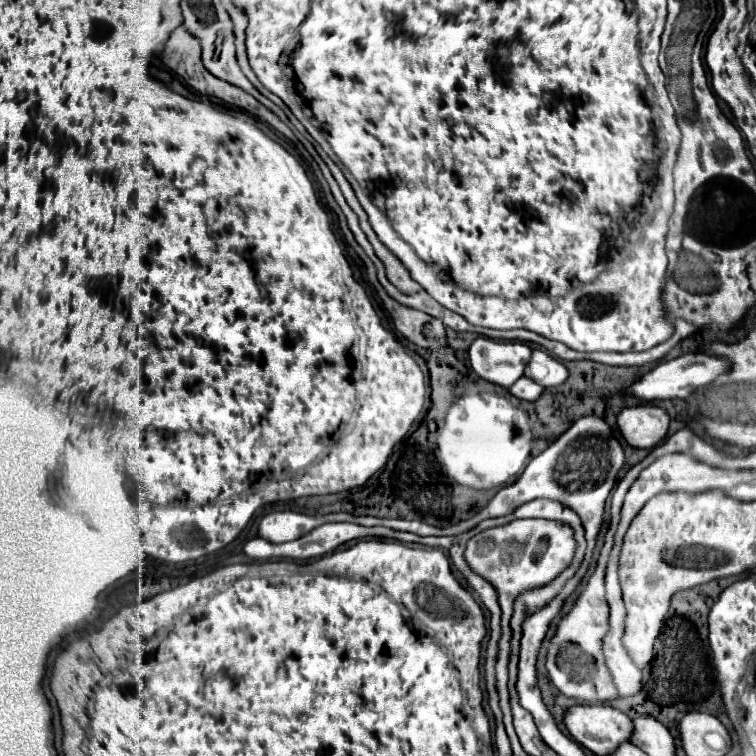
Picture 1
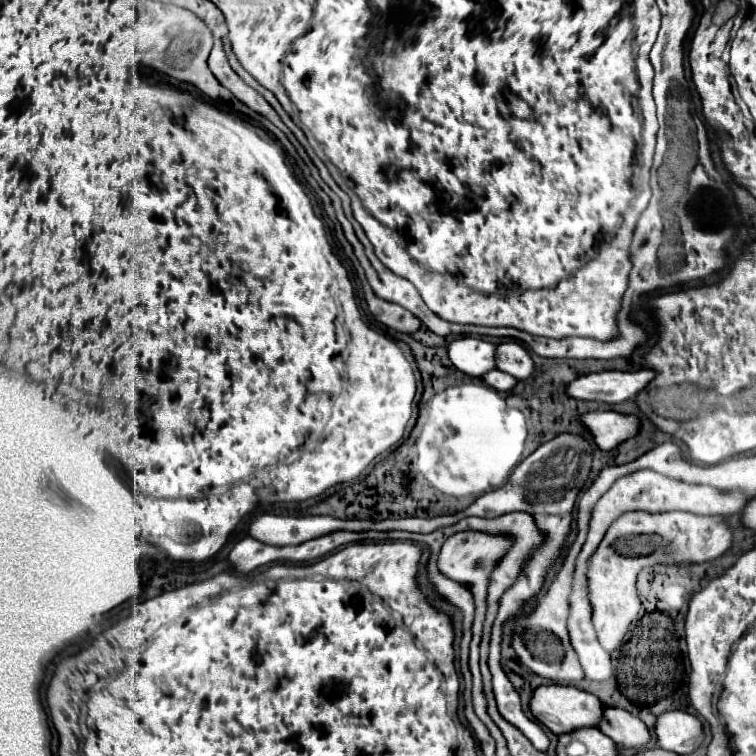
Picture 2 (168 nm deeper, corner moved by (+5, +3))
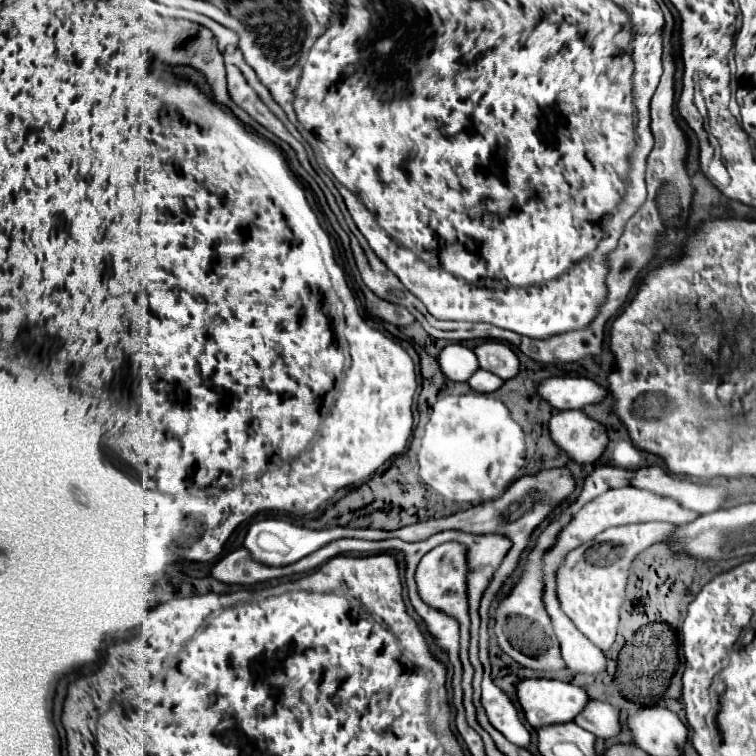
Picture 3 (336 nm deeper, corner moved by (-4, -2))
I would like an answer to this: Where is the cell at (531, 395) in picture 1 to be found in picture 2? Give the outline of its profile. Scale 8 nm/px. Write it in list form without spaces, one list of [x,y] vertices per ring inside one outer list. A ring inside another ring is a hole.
[[[491,371],[491,373],[483,375],[483,381],[497,391],[511,391],[513,385],[517,385],[517,379],[509,377],[507,373],[501,373],[501,371]]]

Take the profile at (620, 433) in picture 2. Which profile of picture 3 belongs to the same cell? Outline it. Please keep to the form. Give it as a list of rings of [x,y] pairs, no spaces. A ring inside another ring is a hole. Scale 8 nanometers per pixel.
[[[580,410],[552,414],[548,420],[548,430],[552,442],[578,464],[596,462],[608,444],[604,426]]]

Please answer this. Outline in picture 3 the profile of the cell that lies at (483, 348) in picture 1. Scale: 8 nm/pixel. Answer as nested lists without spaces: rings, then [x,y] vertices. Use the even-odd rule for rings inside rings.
[[[448,344],[436,356],[440,372],[452,382],[464,382],[478,370],[478,360],[474,352],[462,344]]]

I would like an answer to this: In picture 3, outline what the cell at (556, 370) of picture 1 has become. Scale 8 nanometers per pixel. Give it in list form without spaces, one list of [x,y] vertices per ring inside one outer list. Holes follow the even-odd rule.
[[[500,342],[478,344],[474,348],[474,354],[476,354],[478,366],[482,370],[488,370],[488,372],[500,376],[502,380],[514,378],[518,374],[518,358],[516,358],[516,354],[508,346],[500,344]]]

